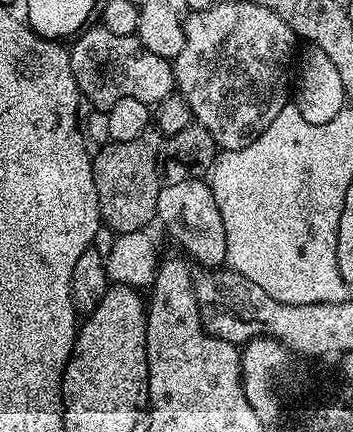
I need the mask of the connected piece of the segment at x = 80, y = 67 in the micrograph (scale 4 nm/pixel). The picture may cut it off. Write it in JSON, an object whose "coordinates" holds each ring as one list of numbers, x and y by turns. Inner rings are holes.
{"coordinates":[[102,24,84,29,70,43,69,53,71,71,79,86,80,95,86,101,88,98,100,112,110,110,113,104,117,104,117,100,126,98,157,104,175,90,175,71,168,59,149,52,149,48,145,48,138,37,116,36]]}

